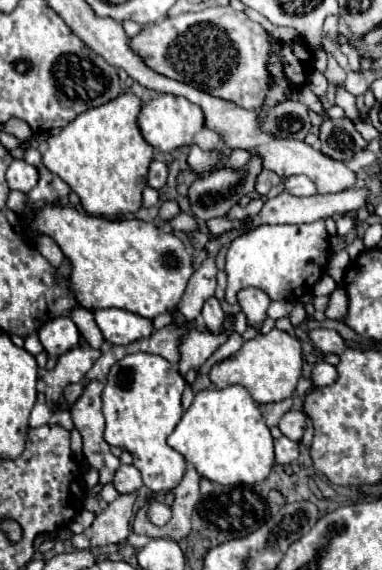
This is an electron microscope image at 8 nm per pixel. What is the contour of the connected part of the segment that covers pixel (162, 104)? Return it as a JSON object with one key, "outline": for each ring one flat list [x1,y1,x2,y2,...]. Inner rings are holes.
{"outline":[[158,95,142,107,140,117,138,117,138,125,140,125,140,131,142,131,144,139,152,147,156,147,158,151,168,153,168,151,176,151,180,147,192,145,194,135,204,129,204,113,202,113,202,109,198,109,198,105,186,101,184,97]]}

